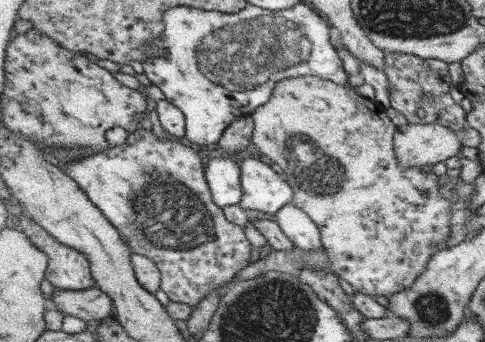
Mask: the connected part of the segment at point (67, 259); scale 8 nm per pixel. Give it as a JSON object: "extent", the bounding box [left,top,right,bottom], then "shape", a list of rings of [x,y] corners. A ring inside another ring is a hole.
{"extent":[19,211,95,290],"shape":[[[26,211],[20,218],[19,228],[49,255],[48,279],[55,289],[85,290],[95,284],[92,264],[86,254],[59,242]]]}

